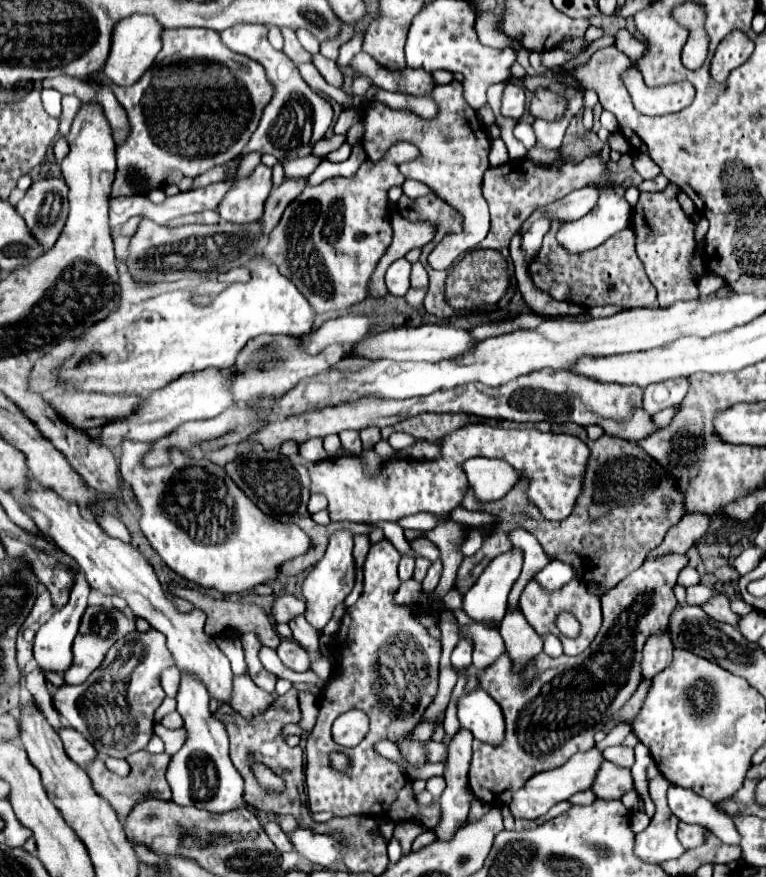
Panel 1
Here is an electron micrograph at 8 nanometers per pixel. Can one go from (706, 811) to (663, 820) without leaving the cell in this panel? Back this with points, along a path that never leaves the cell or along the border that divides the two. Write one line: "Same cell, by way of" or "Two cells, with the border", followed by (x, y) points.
Two cells, with the border (671, 785), (667, 791), (668, 806), (670, 807), (672, 814), (679, 818), (679, 821)

